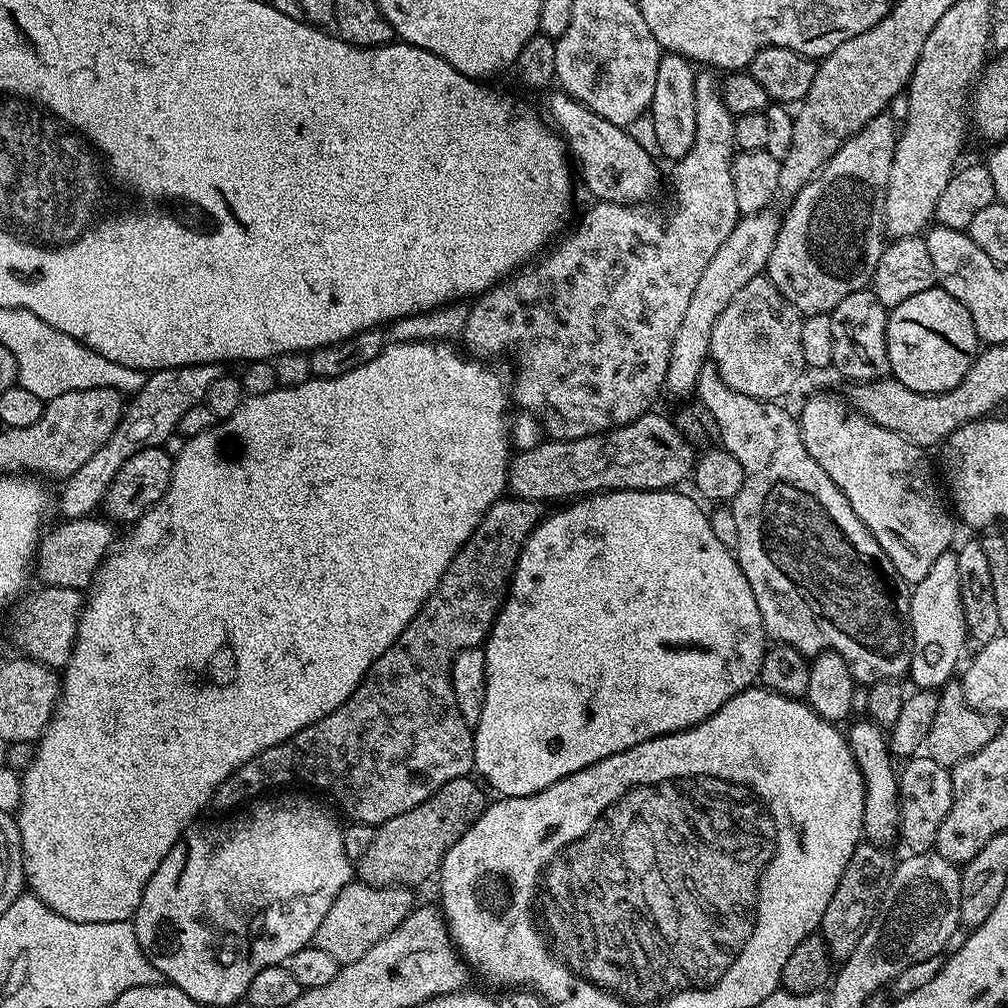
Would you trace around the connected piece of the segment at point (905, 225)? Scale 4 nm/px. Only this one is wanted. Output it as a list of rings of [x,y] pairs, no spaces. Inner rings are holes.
[[[942,18],[938,20],[937,25],[934,26],[929,37],[926,38],[926,43],[922,48],[922,54],[919,56],[919,60],[915,64],[915,70],[912,72],[912,76],[906,89],[906,97],[908,96],[908,98],[906,100],[905,120],[904,124],[902,120],[902,125],[899,134],[897,135],[895,154],[891,162],[890,174],[887,176],[886,202],[884,203],[883,214],[885,233],[891,239],[919,235],[933,221],[938,197],[946,188],[946,185],[955,172],[958,164],[958,161],[956,160],[964,142],[964,134],[966,130],[968,131],[968,116],[966,113],[967,98],[969,97],[972,85],[979,79],[983,67],[987,63],[990,45],[991,36],[980,36],[980,32],[972,32],[972,36],[968,36],[968,40],[964,40],[964,36],[960,36],[960,32],[956,32],[956,24],[948,24],[948,22],[944,22],[944,19]]]

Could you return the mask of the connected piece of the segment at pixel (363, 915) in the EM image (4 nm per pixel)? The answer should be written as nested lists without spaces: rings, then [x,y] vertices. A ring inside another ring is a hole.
[[[363,882],[346,885],[338,898],[334,898],[334,906],[326,910],[326,918],[322,918],[322,926],[318,926],[314,937],[314,946],[318,950],[327,950],[339,964],[358,962],[370,946],[382,942],[386,934],[390,934],[411,914],[414,907],[412,892],[411,887],[398,884],[385,888]]]

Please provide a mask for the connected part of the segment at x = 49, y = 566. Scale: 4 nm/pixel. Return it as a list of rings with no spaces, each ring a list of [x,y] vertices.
[[[98,516],[63,521],[60,524],[52,532],[47,531],[37,545],[34,558],[35,575],[37,578],[39,576],[40,582],[47,587],[87,589],[104,557],[114,546],[115,527]]]

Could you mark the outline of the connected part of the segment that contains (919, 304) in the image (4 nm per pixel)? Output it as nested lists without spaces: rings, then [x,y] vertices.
[[[939,286],[922,290],[922,294],[914,294],[914,298],[906,298],[906,302],[889,311],[888,367],[895,380],[915,392],[938,394],[954,390],[976,361],[981,344],[970,310]]]

